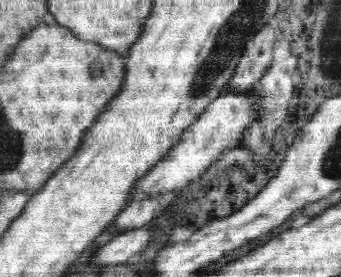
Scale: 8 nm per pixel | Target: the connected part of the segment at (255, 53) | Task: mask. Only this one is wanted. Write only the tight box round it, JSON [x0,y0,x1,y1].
[223,24,275,93]

